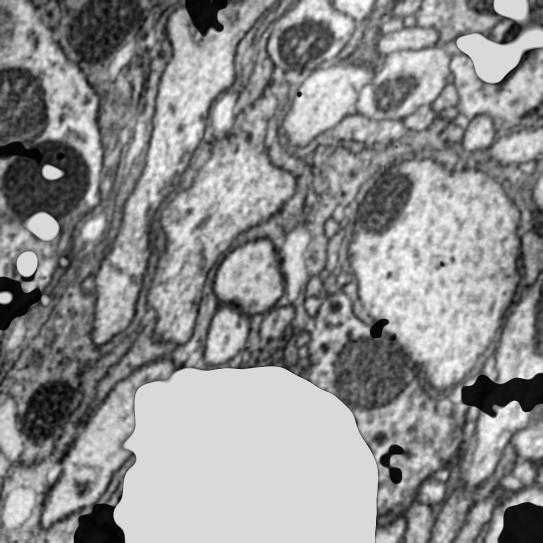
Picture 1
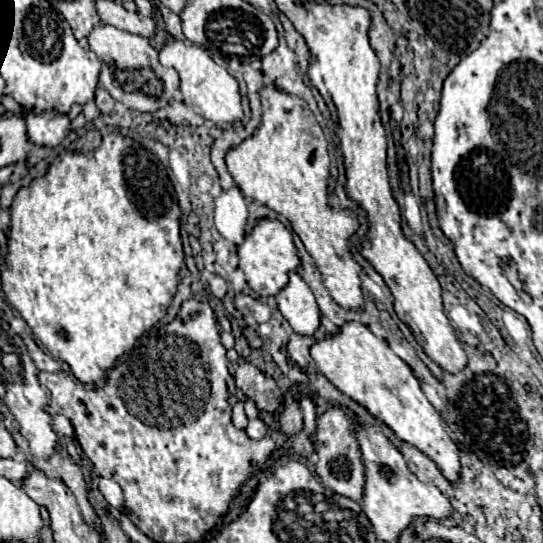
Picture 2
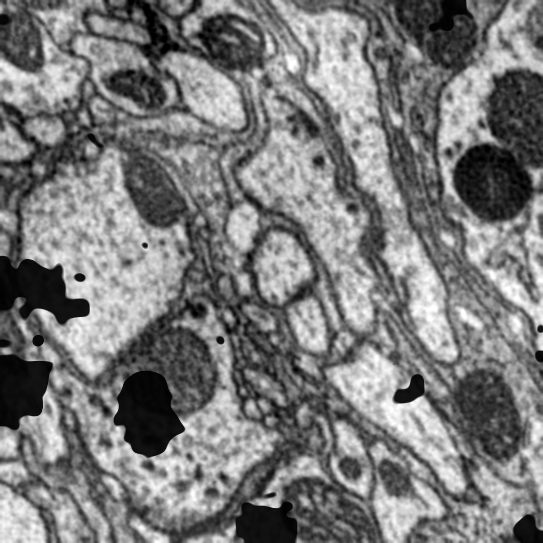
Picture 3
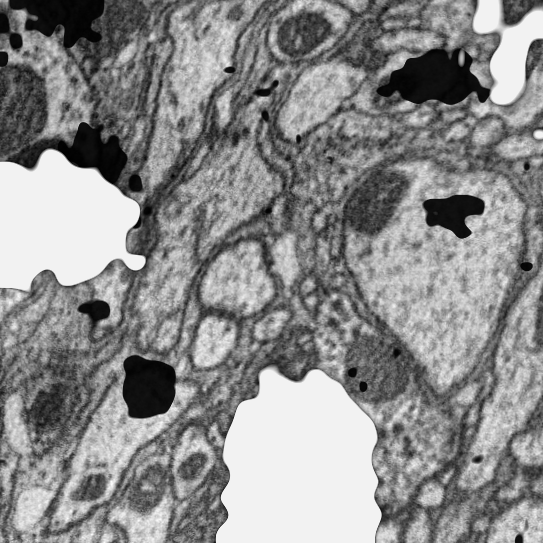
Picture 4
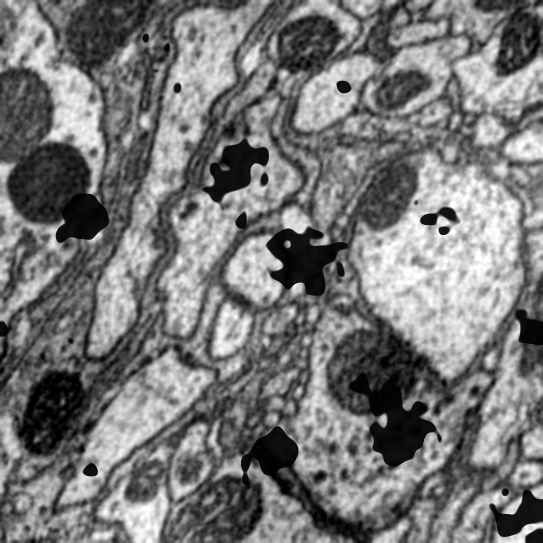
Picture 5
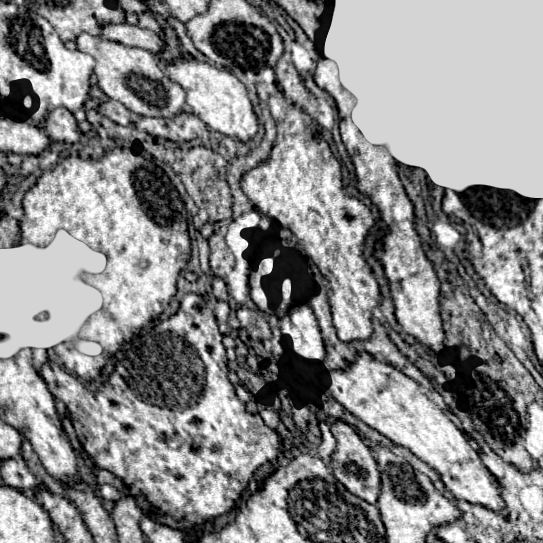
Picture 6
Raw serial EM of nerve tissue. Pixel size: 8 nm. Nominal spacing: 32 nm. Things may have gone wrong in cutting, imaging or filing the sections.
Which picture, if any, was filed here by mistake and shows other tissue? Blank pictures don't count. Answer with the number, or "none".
none

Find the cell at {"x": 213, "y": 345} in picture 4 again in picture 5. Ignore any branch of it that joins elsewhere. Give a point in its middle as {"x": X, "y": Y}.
{"x": 232, "y": 326}

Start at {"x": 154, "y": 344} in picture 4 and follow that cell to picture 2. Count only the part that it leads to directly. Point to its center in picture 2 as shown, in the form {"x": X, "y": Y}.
{"x": 285, "y": 165}

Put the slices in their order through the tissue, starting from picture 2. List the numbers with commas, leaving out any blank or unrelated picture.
2, 3, 5, 6, 1, 4

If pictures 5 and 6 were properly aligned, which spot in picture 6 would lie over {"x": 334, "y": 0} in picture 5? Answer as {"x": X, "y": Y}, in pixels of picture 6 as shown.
{"x": 210, "y": 2}

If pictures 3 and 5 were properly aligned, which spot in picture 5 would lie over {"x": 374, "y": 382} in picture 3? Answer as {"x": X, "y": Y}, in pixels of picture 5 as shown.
{"x": 168, "y": 382}

